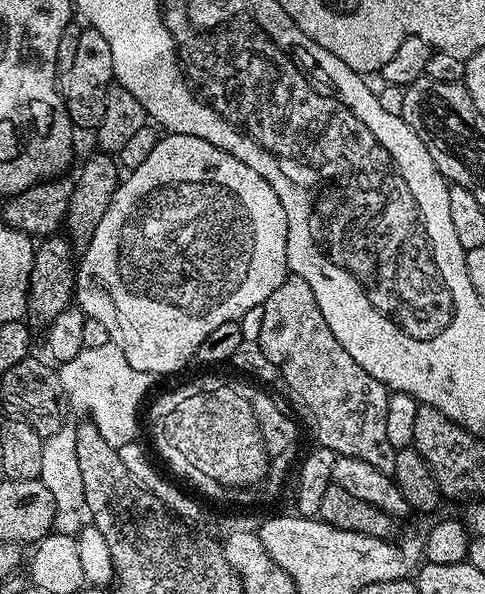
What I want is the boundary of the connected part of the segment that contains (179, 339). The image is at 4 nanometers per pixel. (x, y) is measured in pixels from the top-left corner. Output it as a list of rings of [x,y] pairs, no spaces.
[[[164,134],[157,139],[154,150],[146,157],[142,166],[131,169],[121,179],[118,190],[110,202],[110,210],[98,222],[98,230],[94,230],[94,238],[90,238],[90,246],[82,250],[84,257],[79,257],[76,265],[76,290],[75,303],[79,311],[90,320],[102,322],[106,326],[109,341],[120,345],[122,354],[126,354],[126,362],[134,366],[134,370],[142,370],[159,378],[167,372],[176,372],[184,368],[196,355],[198,346],[204,341],[217,326],[223,326],[225,322],[241,320],[246,310],[254,310],[263,306],[266,298],[282,286],[282,282],[288,279],[288,259],[286,258],[286,238],[288,237],[288,223],[286,222],[286,210],[282,210],[282,202],[278,202],[278,194],[262,178],[246,166],[246,162],[238,162],[234,154],[206,142],[202,138],[194,138],[186,134]]]

